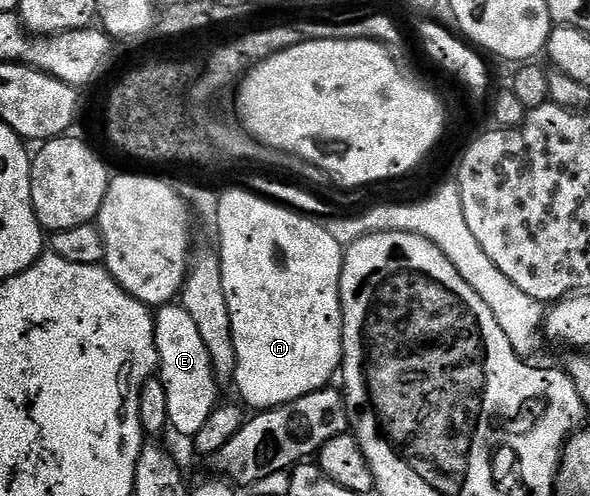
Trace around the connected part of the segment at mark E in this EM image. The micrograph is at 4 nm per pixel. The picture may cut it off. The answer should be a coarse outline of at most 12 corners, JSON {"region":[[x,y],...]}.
{"region":[[158,307],[157,372],[172,431],[191,438],[219,404],[191,314]]}

